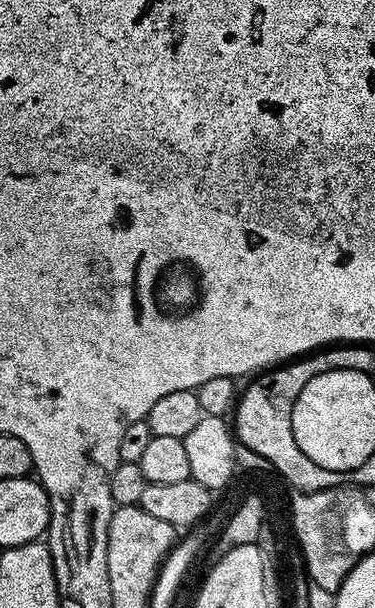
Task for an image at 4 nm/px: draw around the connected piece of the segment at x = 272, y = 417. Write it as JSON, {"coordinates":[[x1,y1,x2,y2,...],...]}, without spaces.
{"coordinates":[[347,345,319,349,298,361,288,362,280,370,284,370,279,375,283,384,276,391,274,381,267,376,270,374,259,373,250,380,252,383,244,391,242,388,241,394,238,396,237,406,233,411,233,416,235,415,233,434,236,440,240,444,248,446,253,453,257,453,264,459,272,472,275,470,277,474,283,475,284,481,289,486,296,487,294,489,296,492,324,491,330,487,344,486,344,483,339,479,339,471,321,469,321,465,309,461,309,457,305,457,305,453,301,453,301,449,293,437,291,404,295,402,301,389,305,389,305,385,309,381,313,381,313,377,328,371,329,365,341,365,345,361,349,361,349,346]]}

